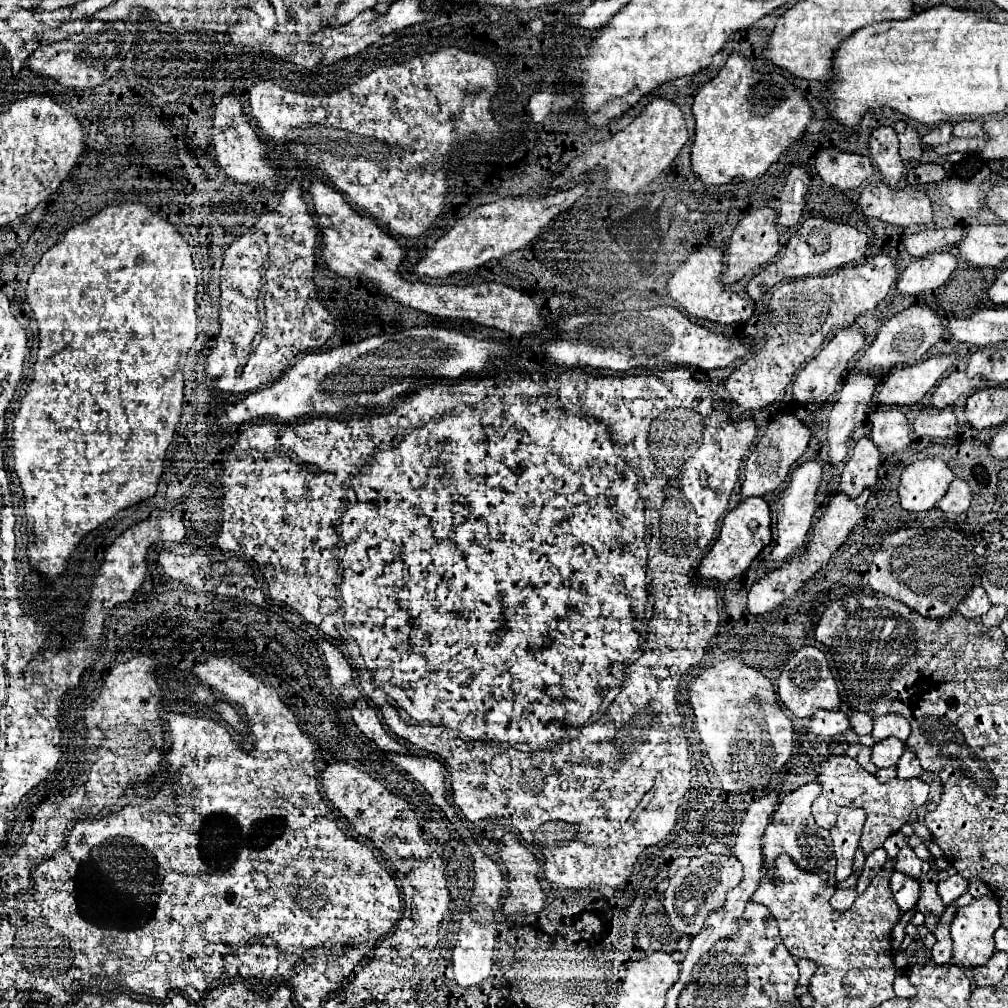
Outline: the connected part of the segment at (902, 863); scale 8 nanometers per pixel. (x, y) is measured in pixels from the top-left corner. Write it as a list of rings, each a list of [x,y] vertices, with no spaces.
[[[904,845],[896,857],[896,871],[904,873],[904,875],[912,875],[914,879],[918,879],[922,875],[922,861],[916,857],[916,853]]]

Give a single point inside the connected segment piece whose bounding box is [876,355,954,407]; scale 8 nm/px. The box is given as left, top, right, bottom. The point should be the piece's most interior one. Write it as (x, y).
(907, 386)

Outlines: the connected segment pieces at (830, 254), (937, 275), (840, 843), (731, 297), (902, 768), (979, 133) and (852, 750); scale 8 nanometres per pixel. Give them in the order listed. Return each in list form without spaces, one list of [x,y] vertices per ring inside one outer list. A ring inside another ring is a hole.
[[[810,217],[806,219],[798,231],[792,235],[792,239],[788,241],[782,257],[764,267],[758,275],[754,275],[748,285],[746,285],[746,291],[748,295],[758,301],[762,299],[762,295],[774,287],[776,283],[784,281],[784,279],[798,279],[798,277],[808,277],[808,275],[822,275],[824,271],[830,271],[830,269],[836,269],[836,267],[842,267],[842,265],[848,265],[856,259],[860,259],[866,251],[866,235],[850,225],[842,225],[842,223],[832,223],[828,219],[816,219],[816,217]]]
[[[930,253],[926,257],[914,259],[896,281],[896,289],[902,295],[920,295],[924,291],[934,291],[948,281],[956,269],[956,257],[952,253]]]
[[[842,807],[838,811],[838,819],[836,819],[834,827],[830,829],[832,843],[834,843],[834,855],[838,859],[836,881],[844,881],[852,873],[854,851],[858,849],[858,841],[860,841],[864,821],[866,821],[864,809]]]
[[[700,245],[692,253],[684,255],[684,259],[676,263],[676,269],[672,271],[672,275],[666,281],[668,295],[676,303],[680,303],[686,309],[686,313],[690,313],[698,319],[716,321],[716,323],[722,323],[722,325],[744,323],[752,317],[754,307],[748,301],[744,301],[740,295],[725,291],[724,285],[720,281],[723,270],[722,257],[722,251],[712,247],[712,245]]]
[[[904,751],[898,761],[898,777],[910,779],[910,777],[920,777],[920,773],[922,773],[922,767],[920,767],[920,761],[916,759],[916,753]]]
[[[960,121],[954,125],[954,135],[956,137],[976,137],[976,139],[986,139],[986,133],[982,131],[982,123],[978,121]]]
[[[856,743],[856,745],[850,745],[850,747],[848,747],[846,755],[848,755],[848,757],[852,757],[854,761],[858,761],[858,763],[868,771],[868,773],[872,773],[872,775],[874,775],[874,773],[878,771],[878,767],[870,761],[870,747]]]

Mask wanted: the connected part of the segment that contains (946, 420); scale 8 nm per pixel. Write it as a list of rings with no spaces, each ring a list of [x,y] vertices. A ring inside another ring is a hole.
[[[948,407],[934,414],[918,416],[913,423],[913,431],[917,435],[932,438],[951,438],[958,435],[957,420],[952,408]]]

